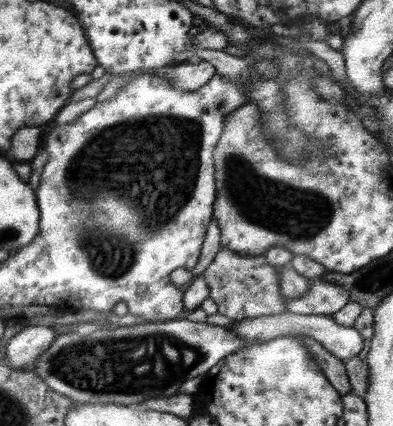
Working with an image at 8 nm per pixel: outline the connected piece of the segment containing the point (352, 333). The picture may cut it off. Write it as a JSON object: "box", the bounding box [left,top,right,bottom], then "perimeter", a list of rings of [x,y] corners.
{"box":[229,312,363,359],"perimeter":[[[285,312],[282,314],[259,316],[254,318],[237,320],[229,326],[238,337],[246,339],[246,341],[271,341],[278,338],[286,338],[288,335],[308,335],[318,341],[327,351],[330,351],[338,359],[351,359],[358,355],[363,349],[363,337],[353,327],[345,327],[339,325],[326,315],[299,315],[296,313]]]}

